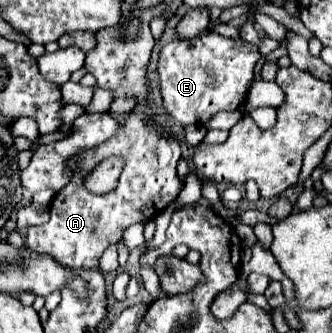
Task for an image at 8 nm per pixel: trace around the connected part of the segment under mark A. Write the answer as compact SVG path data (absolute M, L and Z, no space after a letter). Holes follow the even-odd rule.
M135 109L125 119L123 133L117 133L99 147L83 151L67 163L67 169L77 173L73 173L69 183L53 197L49 207L49 221L45 225L29 227L25 239L27 245L31 245L37 253L51 253L51 257L63 261L63 265L71 269L93 271L99 267L99 257L107 245L117 243L129 225L153 219L179 195L183 187L177 177L177 163L181 159L179 141L167 133L159 133L159 129L151 127L149 121L151 117L147 109ZM111 155L127 159L117 189L107 195L93 195L87 189L81 189L81 179L101 159Z

